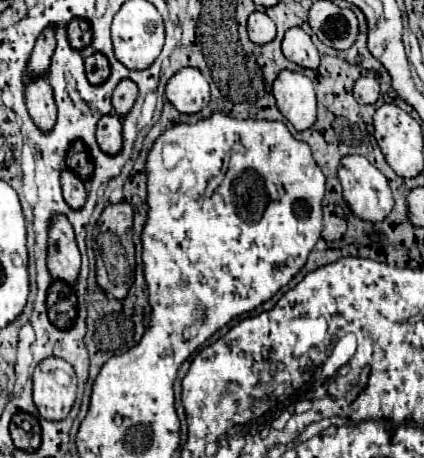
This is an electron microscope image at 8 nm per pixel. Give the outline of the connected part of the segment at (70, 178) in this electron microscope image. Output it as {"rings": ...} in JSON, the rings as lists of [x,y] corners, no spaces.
{"rings":[[[64,170],[62,178],[62,192],[64,192],[64,200],[72,210],[80,210],[86,204],[86,190],[84,184],[78,176],[74,176],[70,170]]]}

